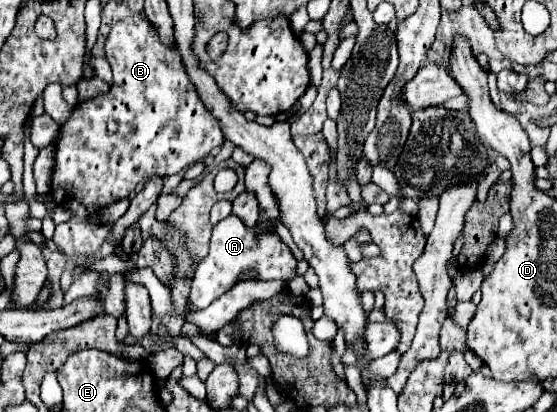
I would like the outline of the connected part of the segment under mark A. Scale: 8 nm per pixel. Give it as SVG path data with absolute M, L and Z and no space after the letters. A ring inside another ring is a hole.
M229 215L221 223L213 227L213 237L211 237L211 249L209 255L199 263L199 269L195 271L191 291L189 291L189 307L185 309L187 313L201 311L209 307L217 297L221 297L225 291L229 291L235 283L239 273L245 269L257 269L261 279L293 279L295 275L295 265L297 259L289 251L285 243L277 235L271 233L261 233L259 229L247 229L235 215Z

